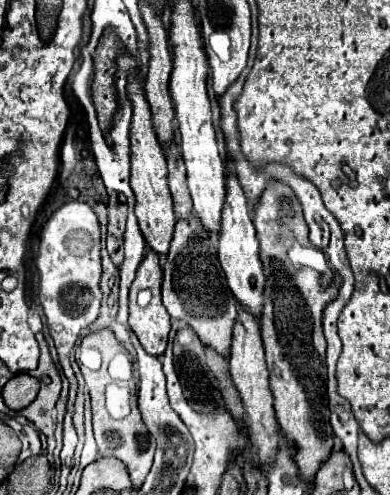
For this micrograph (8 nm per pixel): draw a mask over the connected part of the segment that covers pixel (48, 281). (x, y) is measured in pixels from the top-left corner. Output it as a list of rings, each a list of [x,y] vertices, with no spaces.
[[[70,201],[62,205],[48,221],[42,241],[40,241],[40,251],[38,251],[38,271],[40,271],[40,303],[44,307],[44,313],[48,317],[48,329],[50,335],[56,343],[56,351],[60,357],[60,365],[64,369],[64,375],[70,381],[70,397],[68,397],[68,411],[64,417],[64,447],[60,451],[60,461],[62,461],[62,479],[68,477],[72,469],[72,457],[76,449],[76,431],[72,423],[72,413],[74,413],[74,397],[76,397],[76,375],[70,367],[70,349],[74,347],[78,335],[90,327],[100,309],[100,225],[98,217],[94,215],[92,207],[82,201]]]

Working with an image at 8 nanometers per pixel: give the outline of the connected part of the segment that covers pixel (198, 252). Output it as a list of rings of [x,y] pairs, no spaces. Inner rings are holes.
[[[190,213],[188,219],[176,221],[174,237],[164,263],[162,301],[170,317],[186,321],[204,345],[214,347],[224,357],[230,353],[238,301],[230,295],[230,287],[226,287],[226,277],[218,263],[218,253],[210,233],[202,227],[202,221],[194,213]]]

